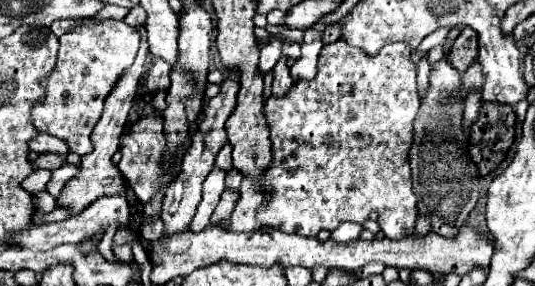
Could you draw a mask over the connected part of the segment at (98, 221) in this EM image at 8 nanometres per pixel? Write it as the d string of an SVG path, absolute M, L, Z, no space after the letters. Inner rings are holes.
M113 195L113 197L99 197L97 201L93 201L83 213L73 215L61 223L49 223L49 225L35 225L31 227L31 231L27 231L27 235L19 235L19 245L23 249L33 249L33 251L49 251L57 245L63 243L81 243L83 239L93 239L103 235L109 227L117 225L117 227L127 227L131 219L131 207L127 197L123 195Z

